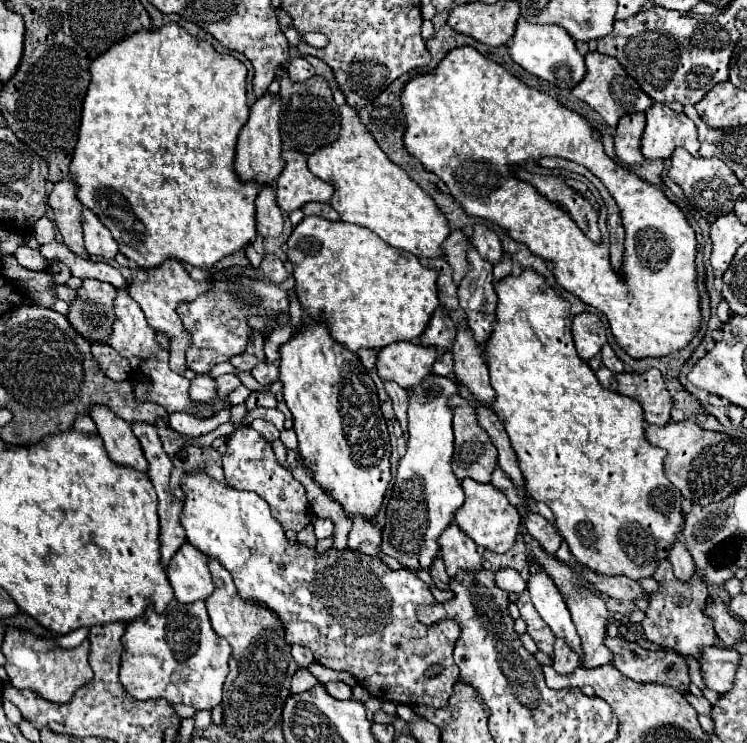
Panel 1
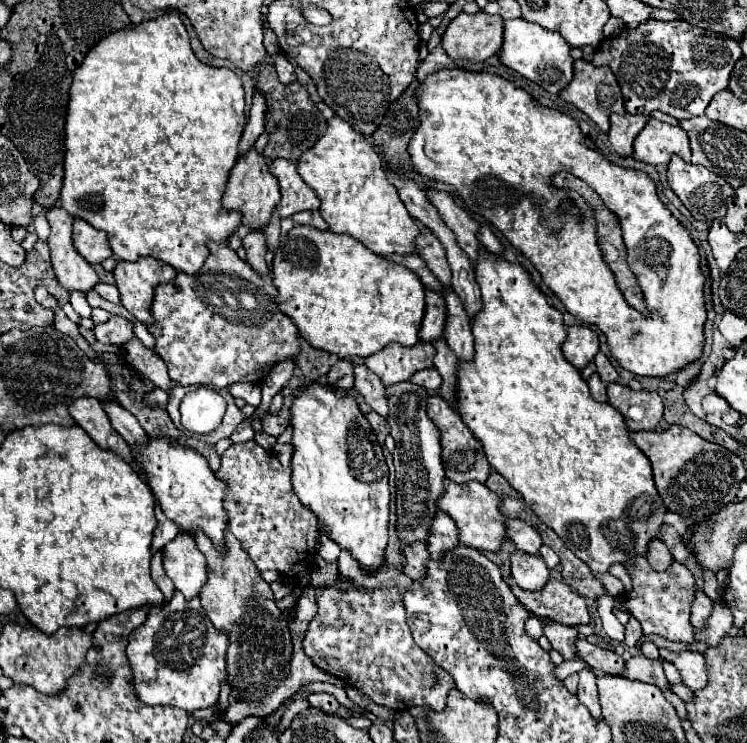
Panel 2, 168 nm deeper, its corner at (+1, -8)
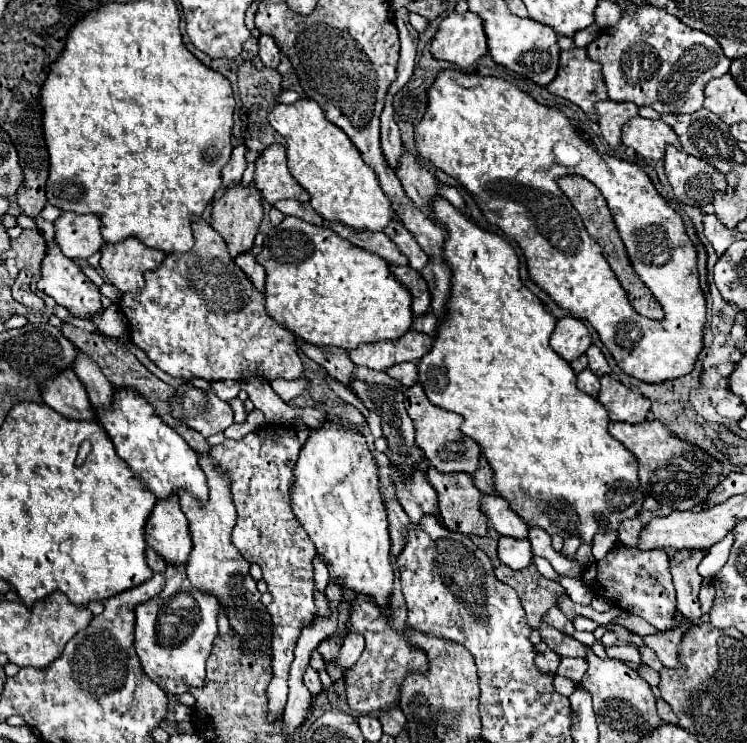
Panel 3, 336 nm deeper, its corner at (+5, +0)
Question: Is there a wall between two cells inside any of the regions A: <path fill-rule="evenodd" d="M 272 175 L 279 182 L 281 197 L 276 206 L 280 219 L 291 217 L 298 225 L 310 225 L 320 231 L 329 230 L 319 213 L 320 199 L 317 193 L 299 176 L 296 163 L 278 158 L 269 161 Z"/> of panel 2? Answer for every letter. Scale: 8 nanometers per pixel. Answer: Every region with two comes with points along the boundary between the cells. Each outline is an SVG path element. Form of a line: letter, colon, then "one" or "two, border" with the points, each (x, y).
A: two, border (318, 210), (300, 210), (290, 216)

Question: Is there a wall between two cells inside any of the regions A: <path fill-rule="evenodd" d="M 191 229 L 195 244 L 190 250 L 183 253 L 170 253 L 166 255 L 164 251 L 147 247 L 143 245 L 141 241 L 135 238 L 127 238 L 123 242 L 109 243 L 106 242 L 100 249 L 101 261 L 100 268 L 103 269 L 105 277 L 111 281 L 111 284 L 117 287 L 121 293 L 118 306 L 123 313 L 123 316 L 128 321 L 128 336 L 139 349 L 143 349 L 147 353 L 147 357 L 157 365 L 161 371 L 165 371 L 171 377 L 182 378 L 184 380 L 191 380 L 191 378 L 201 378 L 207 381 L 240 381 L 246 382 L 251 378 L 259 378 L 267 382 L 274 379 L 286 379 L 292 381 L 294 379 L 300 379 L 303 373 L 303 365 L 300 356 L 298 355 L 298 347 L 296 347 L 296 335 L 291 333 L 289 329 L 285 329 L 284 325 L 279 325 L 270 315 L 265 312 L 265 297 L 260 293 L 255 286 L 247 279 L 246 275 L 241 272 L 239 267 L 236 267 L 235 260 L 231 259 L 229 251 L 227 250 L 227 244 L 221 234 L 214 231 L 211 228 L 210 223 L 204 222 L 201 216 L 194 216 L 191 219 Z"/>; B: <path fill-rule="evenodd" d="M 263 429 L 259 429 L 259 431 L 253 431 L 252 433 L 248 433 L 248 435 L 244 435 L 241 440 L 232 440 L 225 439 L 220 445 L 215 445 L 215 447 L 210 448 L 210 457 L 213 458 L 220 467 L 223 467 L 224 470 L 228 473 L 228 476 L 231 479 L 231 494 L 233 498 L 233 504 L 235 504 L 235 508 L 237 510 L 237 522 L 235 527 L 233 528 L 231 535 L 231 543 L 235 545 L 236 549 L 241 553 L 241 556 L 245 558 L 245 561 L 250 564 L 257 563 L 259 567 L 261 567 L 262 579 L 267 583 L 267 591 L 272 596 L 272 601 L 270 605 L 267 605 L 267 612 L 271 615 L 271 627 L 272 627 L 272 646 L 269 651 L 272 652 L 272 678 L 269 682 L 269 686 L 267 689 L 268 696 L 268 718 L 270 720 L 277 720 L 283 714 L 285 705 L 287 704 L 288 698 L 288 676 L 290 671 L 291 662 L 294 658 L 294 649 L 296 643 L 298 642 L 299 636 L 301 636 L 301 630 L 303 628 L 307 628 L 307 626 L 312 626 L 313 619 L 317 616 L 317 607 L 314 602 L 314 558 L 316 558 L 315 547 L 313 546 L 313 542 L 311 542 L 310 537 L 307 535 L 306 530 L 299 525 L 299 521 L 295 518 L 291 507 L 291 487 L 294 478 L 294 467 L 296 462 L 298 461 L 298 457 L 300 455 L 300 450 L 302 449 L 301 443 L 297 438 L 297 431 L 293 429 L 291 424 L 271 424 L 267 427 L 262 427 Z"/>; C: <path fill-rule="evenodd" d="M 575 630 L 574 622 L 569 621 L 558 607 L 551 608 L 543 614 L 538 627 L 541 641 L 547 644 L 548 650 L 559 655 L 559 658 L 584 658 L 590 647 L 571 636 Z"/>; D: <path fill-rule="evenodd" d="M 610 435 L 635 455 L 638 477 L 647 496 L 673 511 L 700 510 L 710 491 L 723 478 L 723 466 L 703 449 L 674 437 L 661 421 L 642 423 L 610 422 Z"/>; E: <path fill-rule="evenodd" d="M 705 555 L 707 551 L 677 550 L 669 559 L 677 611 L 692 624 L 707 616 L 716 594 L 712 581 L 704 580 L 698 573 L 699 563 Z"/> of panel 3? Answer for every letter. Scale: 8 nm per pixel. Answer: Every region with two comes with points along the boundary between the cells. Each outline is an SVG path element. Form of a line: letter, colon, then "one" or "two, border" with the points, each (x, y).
A: two, border (167, 255), (156, 268), (148, 269), (143, 274), (144, 283), (140, 287), (121, 294)
B: one
C: two, border (541, 620), (556, 628), (570, 636)
D: one
E: two, border (703, 579), (697, 598), (700, 610), (705, 615)

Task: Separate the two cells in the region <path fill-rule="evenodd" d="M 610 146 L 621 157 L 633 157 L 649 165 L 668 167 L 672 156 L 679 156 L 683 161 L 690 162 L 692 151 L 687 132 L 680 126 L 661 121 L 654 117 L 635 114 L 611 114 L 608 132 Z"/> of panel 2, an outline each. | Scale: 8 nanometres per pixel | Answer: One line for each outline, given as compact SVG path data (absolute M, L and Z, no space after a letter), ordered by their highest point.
M611 114L608 140L621 157L633 156L633 143L647 124L648 116L635 114Z
M648 116L647 124L639 132L633 143L633 158L649 165L668 167L672 156L679 156L683 161L690 162L692 151L690 140L688 140L687 132L684 132L680 126L673 125L661 121L657 121L654 117Z

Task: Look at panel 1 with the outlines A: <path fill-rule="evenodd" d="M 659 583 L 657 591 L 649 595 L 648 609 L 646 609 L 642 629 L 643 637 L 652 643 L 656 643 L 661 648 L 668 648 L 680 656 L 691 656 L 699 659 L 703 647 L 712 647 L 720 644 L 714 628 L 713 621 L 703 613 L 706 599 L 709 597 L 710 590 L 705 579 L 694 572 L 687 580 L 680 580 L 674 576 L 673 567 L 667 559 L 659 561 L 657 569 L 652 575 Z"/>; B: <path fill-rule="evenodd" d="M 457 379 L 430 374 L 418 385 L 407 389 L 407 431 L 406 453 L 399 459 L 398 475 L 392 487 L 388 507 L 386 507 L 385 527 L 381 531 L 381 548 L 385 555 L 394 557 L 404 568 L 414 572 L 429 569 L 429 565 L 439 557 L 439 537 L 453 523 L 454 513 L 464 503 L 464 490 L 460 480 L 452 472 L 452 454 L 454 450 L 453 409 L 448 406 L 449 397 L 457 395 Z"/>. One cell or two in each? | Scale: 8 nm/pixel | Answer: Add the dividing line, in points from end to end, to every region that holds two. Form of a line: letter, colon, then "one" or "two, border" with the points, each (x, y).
A: one
B: one

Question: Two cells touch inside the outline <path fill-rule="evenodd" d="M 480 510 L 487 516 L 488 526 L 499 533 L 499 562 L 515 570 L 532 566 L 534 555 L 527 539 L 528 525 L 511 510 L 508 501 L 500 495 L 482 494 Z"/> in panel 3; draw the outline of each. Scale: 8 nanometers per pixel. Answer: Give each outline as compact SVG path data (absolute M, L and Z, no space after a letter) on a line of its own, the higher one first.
M482 494L480 510L487 516L488 526L499 533L499 536L527 539L528 525L511 510L508 501L500 495Z
M499 536L497 543L497 556L499 562L511 567L511 569L529 568L533 565L534 555L528 539Z

